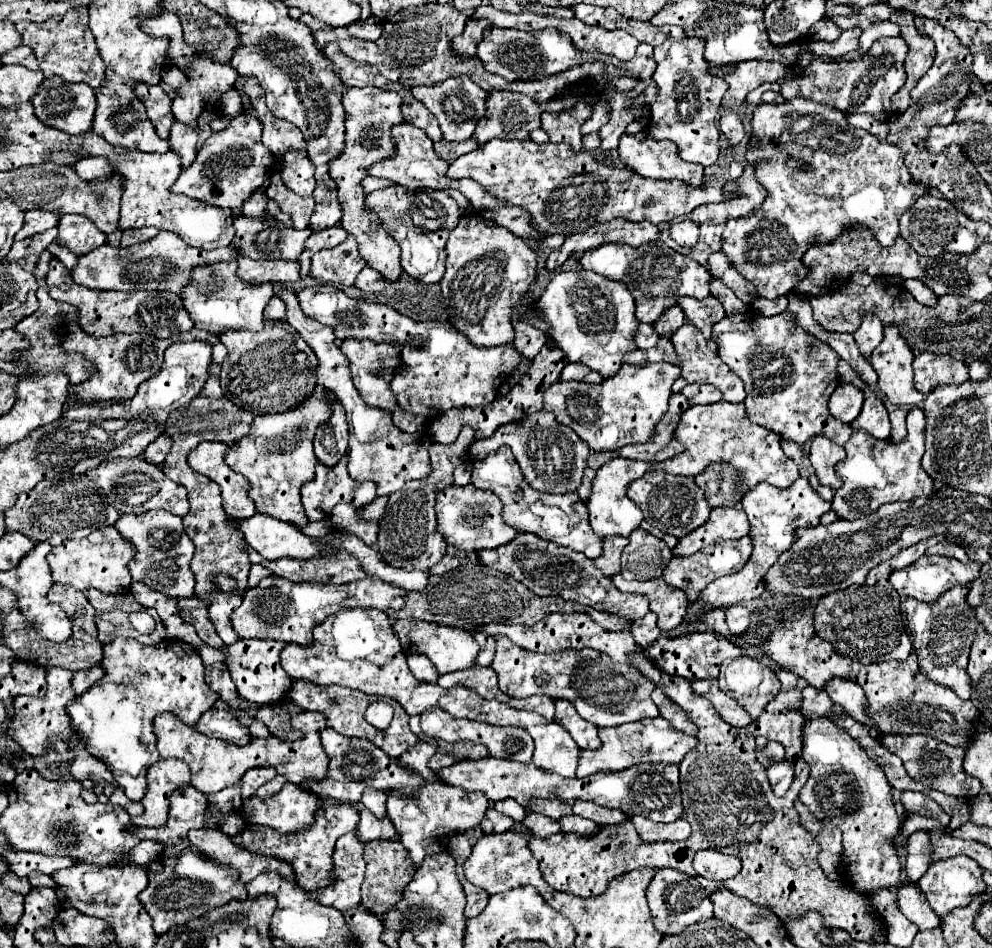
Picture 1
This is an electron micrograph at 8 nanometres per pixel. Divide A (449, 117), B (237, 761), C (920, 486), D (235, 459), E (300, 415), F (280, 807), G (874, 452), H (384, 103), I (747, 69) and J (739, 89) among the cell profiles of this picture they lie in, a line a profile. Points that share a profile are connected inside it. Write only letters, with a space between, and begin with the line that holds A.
A
B
C G
D E
F
H
I J

